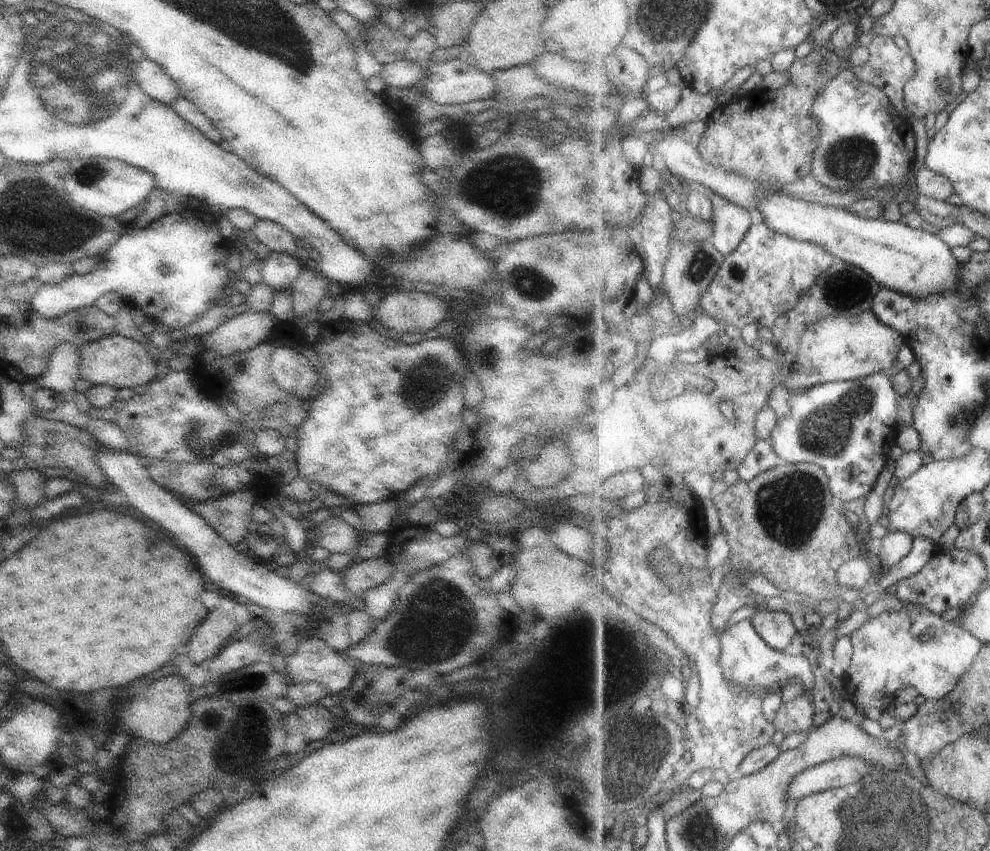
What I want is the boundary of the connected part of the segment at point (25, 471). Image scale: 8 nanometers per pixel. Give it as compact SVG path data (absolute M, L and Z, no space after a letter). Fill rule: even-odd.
M26 467L12 470L7 475L15 489L18 507L26 508L31 512L43 502L45 476L39 470Z

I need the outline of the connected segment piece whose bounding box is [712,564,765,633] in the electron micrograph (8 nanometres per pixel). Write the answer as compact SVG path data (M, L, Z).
M729 564L725 567L724 579L721 580L720 583L719 600L715 605L714 616L712 617L712 625L717 632L721 633L726 629L728 626L727 622L729 622L729 618L731 618L733 612L737 612L737 610L743 608L743 606L758 606L760 599L765 600L765 598L755 591L745 587L747 580L751 580L751 578L755 578L755 576L759 574L760 572L755 569L736 569L733 567L733 564Z

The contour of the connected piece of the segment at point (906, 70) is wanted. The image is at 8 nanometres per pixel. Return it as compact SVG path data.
M872 36L867 46L869 58L863 65L850 66L851 70L863 81L882 88L893 100L901 116L909 117L904 86L916 73L916 62L911 53L899 48L893 37Z

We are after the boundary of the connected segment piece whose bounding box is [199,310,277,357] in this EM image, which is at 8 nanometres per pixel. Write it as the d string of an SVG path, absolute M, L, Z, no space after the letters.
M250 310L240 315L230 315L222 325L199 337L201 345L207 350L228 357L256 347L267 338L276 322L270 312L256 313Z

